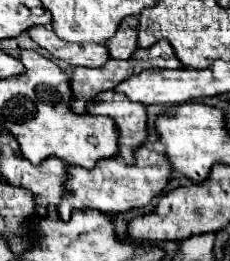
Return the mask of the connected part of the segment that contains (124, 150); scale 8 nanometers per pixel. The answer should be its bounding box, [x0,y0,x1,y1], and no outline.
[89,90,147,163]

